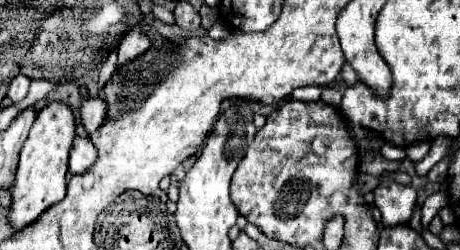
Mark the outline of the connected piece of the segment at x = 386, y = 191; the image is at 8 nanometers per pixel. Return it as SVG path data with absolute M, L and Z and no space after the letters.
M379 176L379 186L373 190L375 206L381 210L381 220L387 226L407 224L415 206L415 190L387 176Z

